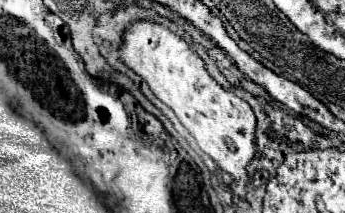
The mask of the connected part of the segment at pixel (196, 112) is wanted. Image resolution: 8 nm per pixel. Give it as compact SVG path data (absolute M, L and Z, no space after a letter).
M132 23L124 35L120 59L132 67L134 73L144 77L154 95L178 115L182 125L198 141L200 149L208 153L222 171L230 173L234 179L246 175L246 165L256 153L254 111L246 101L236 97L232 91L222 89L208 75L204 61L188 47L182 37L156 23Z

